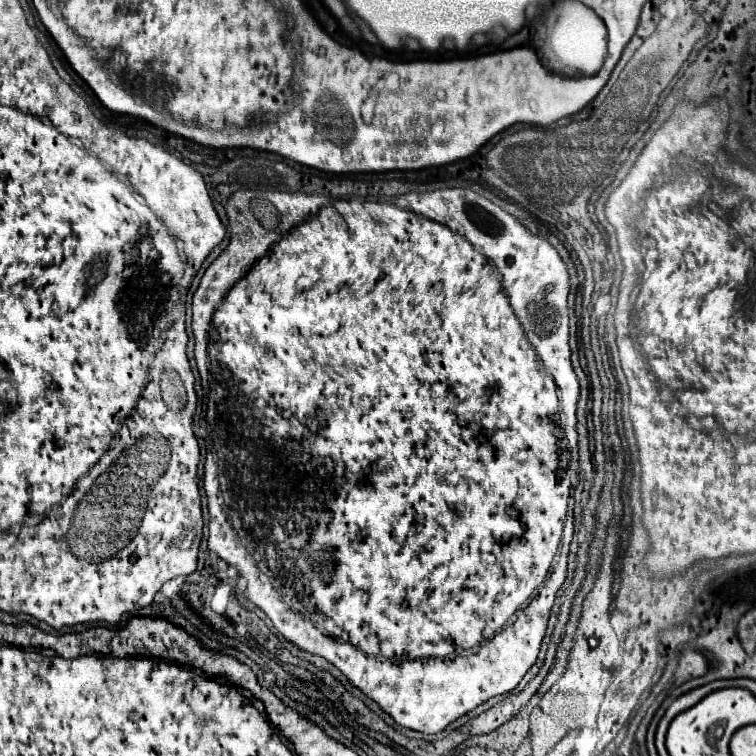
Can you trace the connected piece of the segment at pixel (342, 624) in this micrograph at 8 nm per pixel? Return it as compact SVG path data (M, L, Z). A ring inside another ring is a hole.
M444 188L444 190L424 192L424 194L410 192L388 200L392 204L336 200L330 206L326 206L330 202L328 196L304 194L304 192L238 190L230 196L226 204L228 222L232 230L230 244L204 272L192 300L192 310L194 310L192 330L196 338L194 358L200 372L200 380L206 382L210 378L206 420L210 424L212 448L216 454L216 462L212 454L208 454L204 464L204 490L208 496L208 512L210 512L208 550L214 552L218 558L222 558L228 566L234 566L238 574L248 580L246 598L262 612L266 612L274 628L288 642L292 642L304 652L322 656L330 664L334 664L348 678L352 686L356 686L362 694L374 700L386 714L394 718L396 724L424 734L438 734L448 724L472 712L492 696L512 692L538 658L556 592L566 580L566 562L568 562L570 542L574 532L572 512L568 520L566 518L568 504L572 503L572 491L579 482L576 475L578 473L569 466L576 459L579 464L576 404L580 398L580 384L570 364L570 346L568 346L568 304L566 304L566 298L570 292L568 270L564 260L558 256L556 248L546 238L532 234L516 216L508 214L502 206L490 202L486 196L470 188ZM258 568L270 578L274 588L270 588L270 584L264 582ZM478 646L480 646L478 652L466 652L456 658L444 658L454 654L460 648L474 650Z

